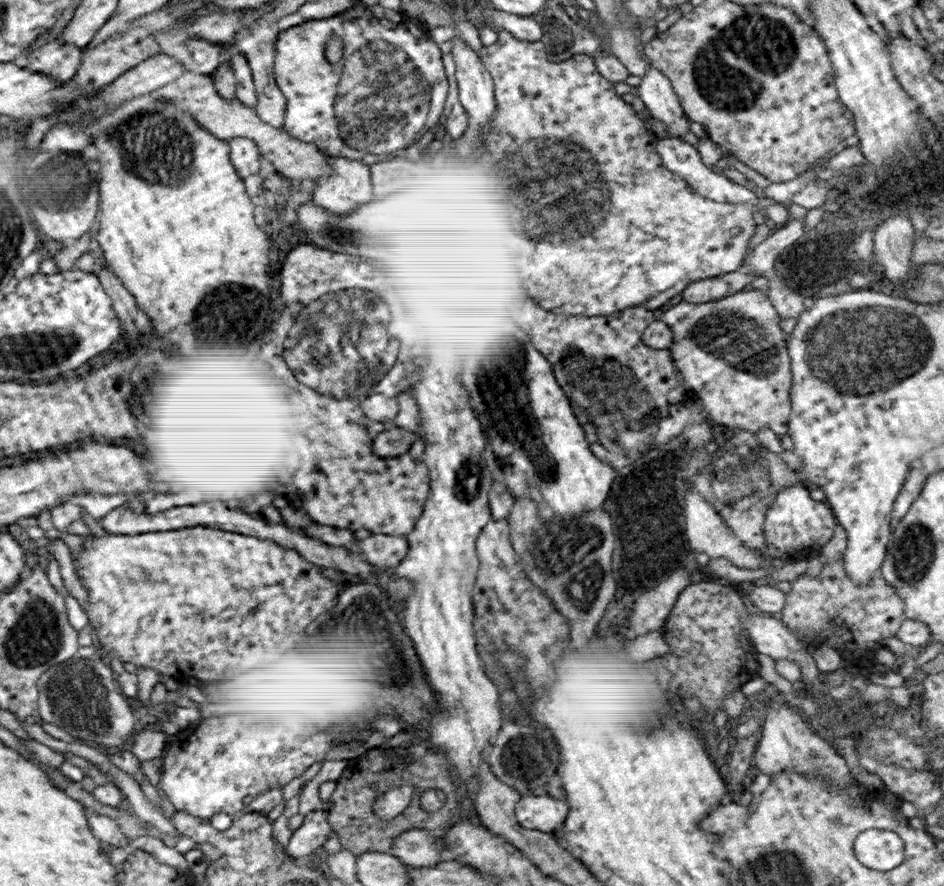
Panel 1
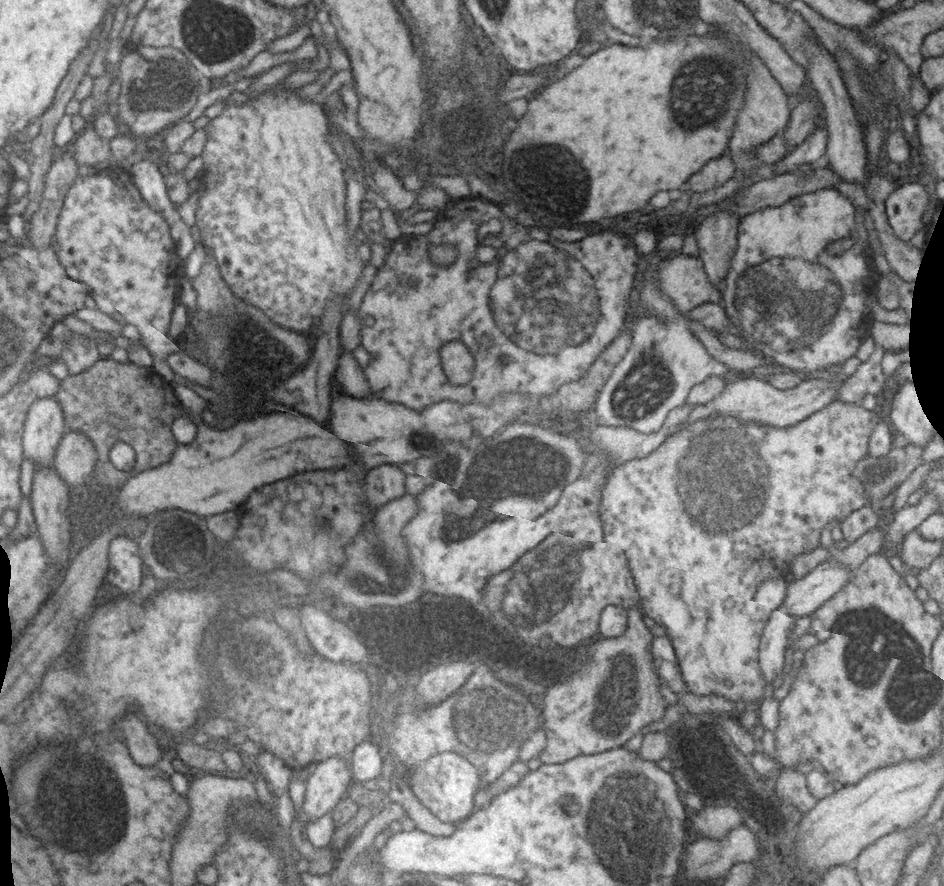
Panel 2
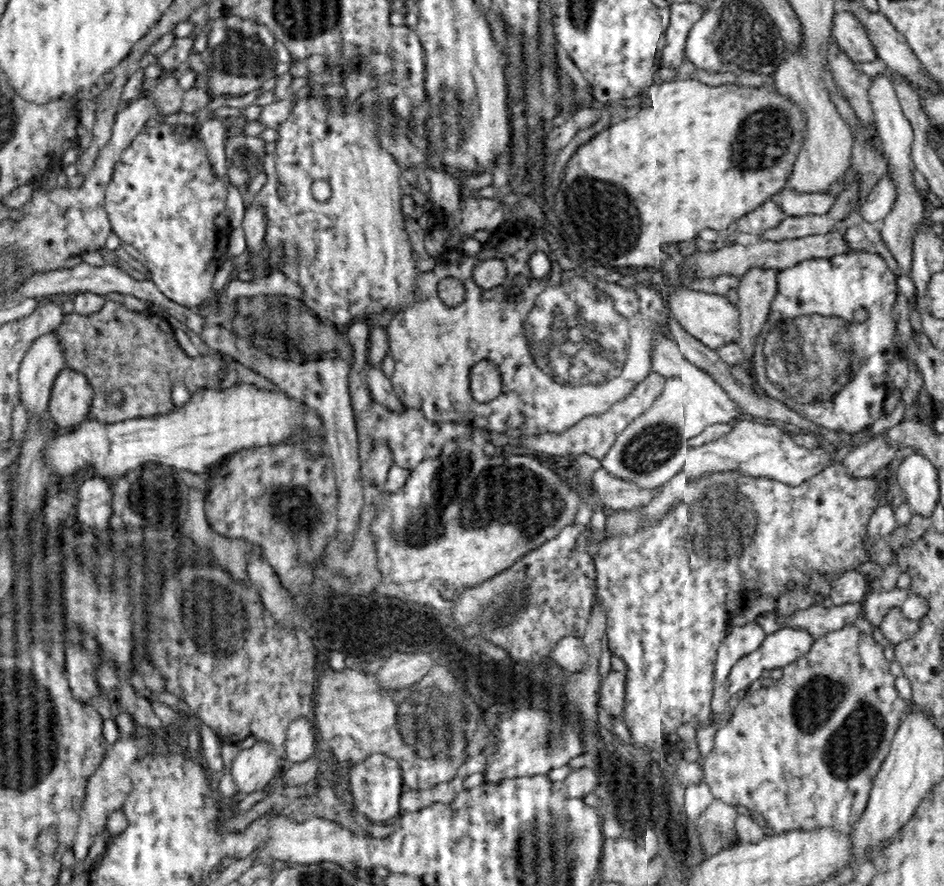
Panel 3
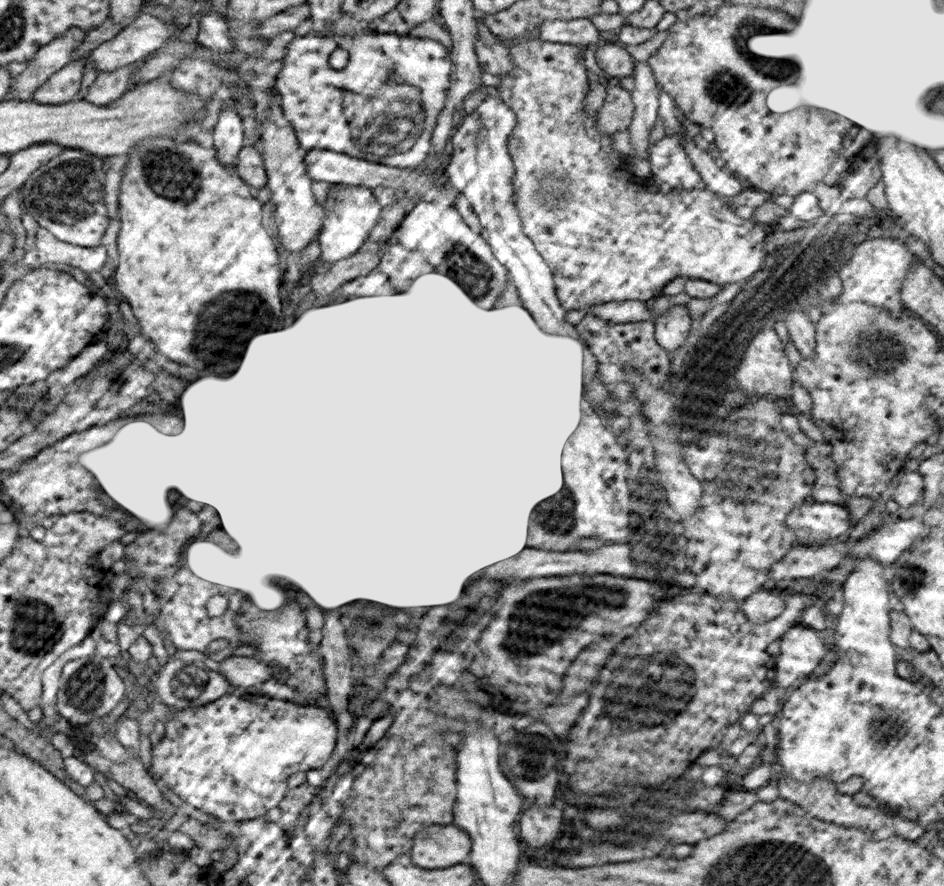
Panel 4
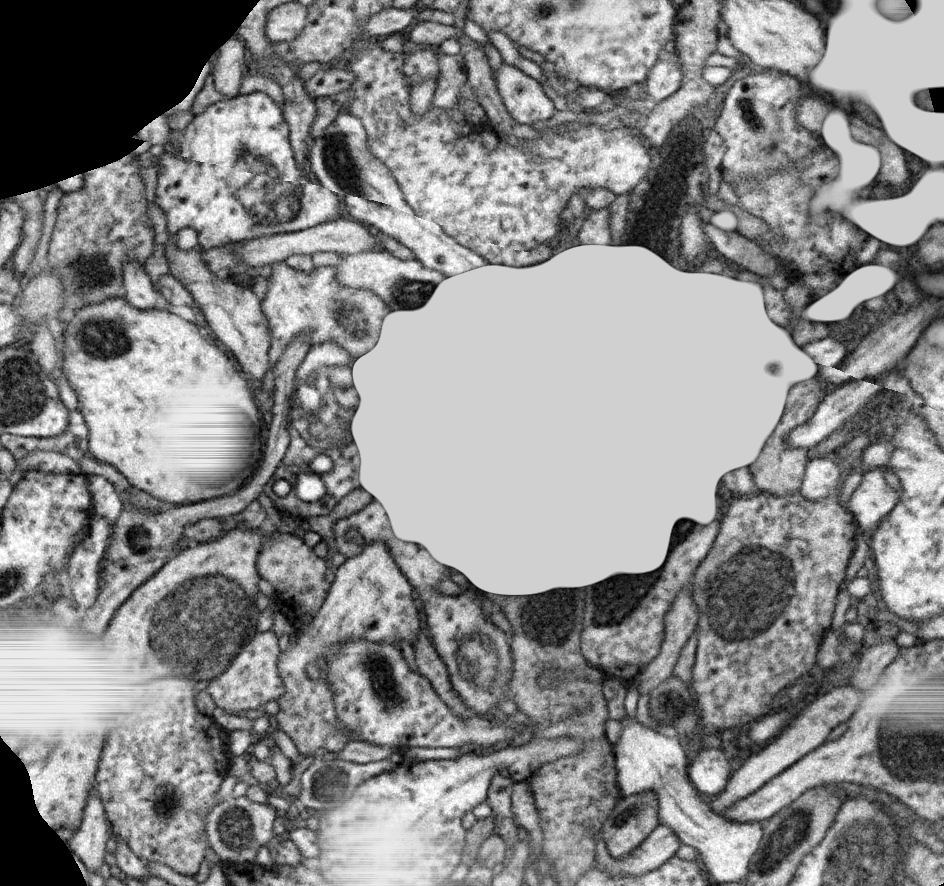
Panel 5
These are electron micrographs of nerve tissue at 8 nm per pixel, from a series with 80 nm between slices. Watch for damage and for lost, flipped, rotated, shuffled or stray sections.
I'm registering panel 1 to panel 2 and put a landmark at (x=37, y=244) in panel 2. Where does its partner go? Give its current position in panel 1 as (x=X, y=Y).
(x=222, y=838)

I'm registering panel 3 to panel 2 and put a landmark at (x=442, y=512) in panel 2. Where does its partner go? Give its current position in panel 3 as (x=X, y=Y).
(x=421, y=510)

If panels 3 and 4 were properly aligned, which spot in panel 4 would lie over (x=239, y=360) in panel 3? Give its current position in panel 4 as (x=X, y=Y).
(x=389, y=680)

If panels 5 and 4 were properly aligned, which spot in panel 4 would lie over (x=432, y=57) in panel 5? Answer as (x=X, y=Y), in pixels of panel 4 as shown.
(x=608, y=85)

